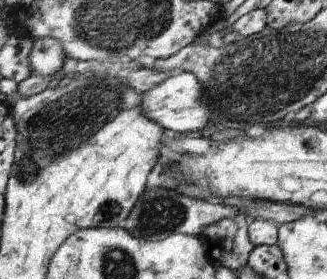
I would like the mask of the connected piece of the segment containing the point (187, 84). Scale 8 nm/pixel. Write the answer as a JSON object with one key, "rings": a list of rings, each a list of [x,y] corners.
{"rings":[[[178,72],[167,81],[158,82],[155,89],[143,94],[143,111],[147,111],[147,117],[157,121],[163,129],[177,133],[199,131],[207,127],[211,117],[211,107],[203,100],[202,82],[194,72]]]}

